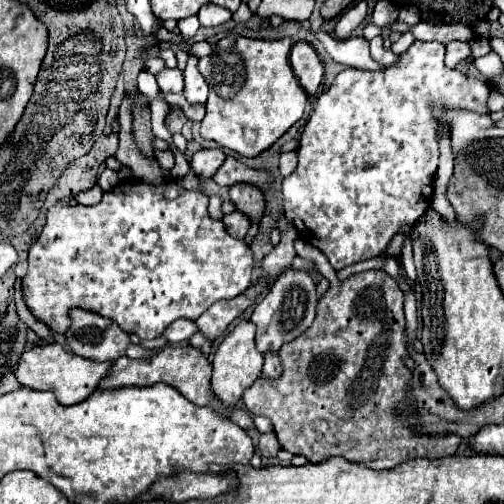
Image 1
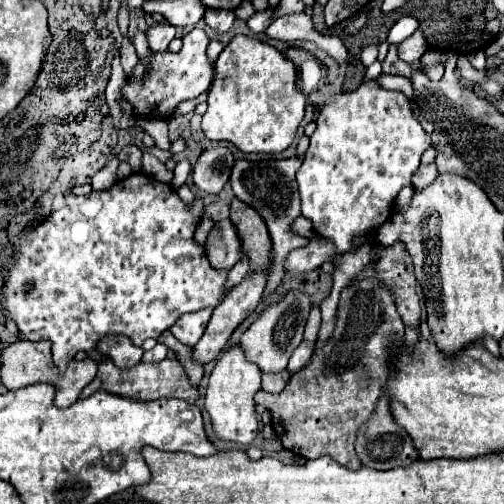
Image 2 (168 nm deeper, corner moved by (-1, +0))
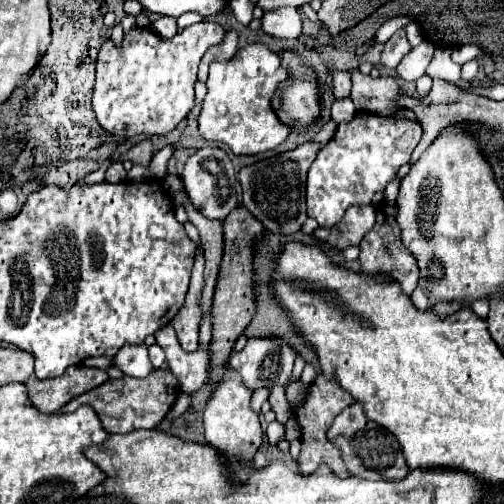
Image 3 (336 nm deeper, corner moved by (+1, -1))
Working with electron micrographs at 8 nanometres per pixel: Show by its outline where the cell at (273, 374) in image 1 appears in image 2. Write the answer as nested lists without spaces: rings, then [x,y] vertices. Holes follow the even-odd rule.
[[[280,371],[280,373],[262,373],[262,389],[268,393],[278,393],[286,387],[290,373],[288,371]]]

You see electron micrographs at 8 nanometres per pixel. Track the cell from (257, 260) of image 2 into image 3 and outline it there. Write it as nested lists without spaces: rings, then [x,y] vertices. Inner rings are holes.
[[[238,206],[230,216],[224,220],[224,254],[218,272],[218,282],[214,290],[212,302],[212,340],[210,340],[210,368],[208,368],[208,382],[214,388],[218,380],[222,380],[222,372],[226,372],[230,352],[234,342],[250,324],[256,306],[254,306],[254,274],[252,274],[252,238],[262,234],[262,224],[244,208]]]

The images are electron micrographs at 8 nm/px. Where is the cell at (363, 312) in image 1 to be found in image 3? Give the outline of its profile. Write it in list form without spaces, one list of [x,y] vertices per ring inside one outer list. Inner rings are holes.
[[[322,374],[312,382],[312,386],[308,388],[308,394],[306,394],[306,402],[304,406],[296,408],[296,416],[298,416],[298,422],[302,426],[302,448],[300,448],[300,456],[298,456],[298,466],[300,466],[300,472],[302,474],[308,474],[308,472],[316,472],[318,466],[326,464],[334,474],[346,478],[350,476],[342,458],[340,458],[340,450],[326,438],[326,430],[330,428],[332,420],[346,408],[354,404],[352,396],[340,388],[340,384],[336,380],[326,380]]]

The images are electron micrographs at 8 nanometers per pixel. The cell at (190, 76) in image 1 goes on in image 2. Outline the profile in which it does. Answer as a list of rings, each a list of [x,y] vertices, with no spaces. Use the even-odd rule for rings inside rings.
[[[194,27],[184,35],[184,45],[180,53],[154,53],[148,63],[138,63],[132,77],[126,81],[122,93],[132,103],[134,113],[150,119],[158,119],[162,115],[172,115],[174,107],[184,99],[196,99],[198,95],[206,93],[214,79],[214,65],[210,65],[206,57],[208,37],[200,27]]]

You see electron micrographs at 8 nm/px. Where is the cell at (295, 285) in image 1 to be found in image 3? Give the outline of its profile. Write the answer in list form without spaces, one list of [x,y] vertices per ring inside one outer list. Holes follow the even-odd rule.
[[[250,338],[240,352],[232,352],[230,370],[238,372],[246,388],[284,386],[294,368],[294,350],[276,338]]]

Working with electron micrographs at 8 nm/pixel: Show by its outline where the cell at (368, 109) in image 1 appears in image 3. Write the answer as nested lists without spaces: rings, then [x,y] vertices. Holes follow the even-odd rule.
[[[358,112],[352,122],[338,124],[332,140],[318,152],[316,162],[308,170],[308,182],[306,182],[308,216],[316,218],[320,226],[332,228],[342,220],[348,206],[370,204],[372,196],[378,190],[384,190],[386,184],[396,176],[398,168],[410,160],[410,154],[418,146],[420,138],[422,138],[422,128],[416,120],[398,120],[396,122],[388,116],[370,114],[370,112]]]

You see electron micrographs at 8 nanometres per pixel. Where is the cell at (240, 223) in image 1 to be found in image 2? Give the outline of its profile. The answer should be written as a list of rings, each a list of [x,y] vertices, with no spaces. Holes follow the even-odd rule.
[[[230,219],[218,221],[212,227],[206,241],[206,251],[212,267],[216,269],[230,269],[234,267],[234,263],[240,261],[244,253],[240,247],[240,239],[236,235],[236,227],[230,223]]]

